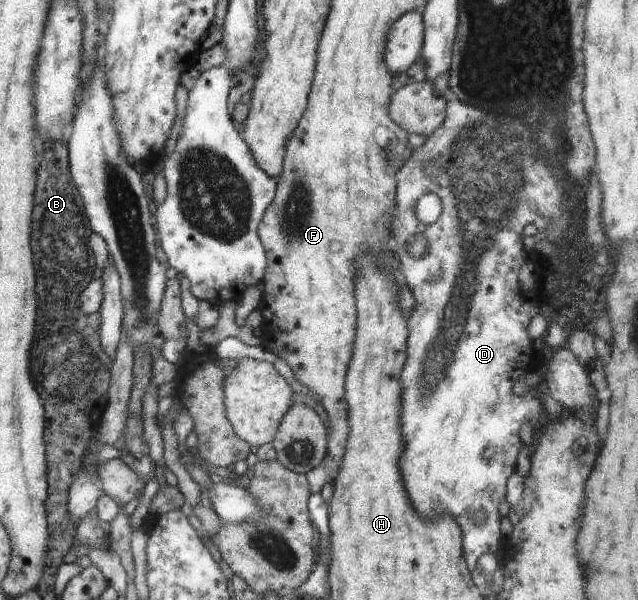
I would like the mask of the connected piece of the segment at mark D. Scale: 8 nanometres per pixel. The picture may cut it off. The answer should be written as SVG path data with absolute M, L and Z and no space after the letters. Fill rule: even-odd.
M459 101L459 102L448 102L448 103L447 103L447 104L446 104L446 115L445 115L445 118L446 118L446 119L445 119L445 120L444 120L444 123L443 123L443 124L442 124L442 125L441 125L441 126L439 126L439 128L437 128L437 130L436 130L436 131L435 131L435 132L433 132L433 134L432 134L432 135L429 135L429 136L428 136L428 137L427 137L427 138L426 138L426 141L425 141L425 142L424 142L424 143L423 143L423 144L422 144L422 145L421 145L421 146L419 146L419 147L417 147L417 148L415 148L415 149L413 149L413 151L412 151L412 153L411 153L411 156L410 156L410 157L409 157L409 158L408 158L408 159L407 159L407 160L406 160L406 163L405 163L405 164L404 164L404 165L403 165L403 166L402 166L402 167L401 167L401 168L400 168L400 169L399 169L399 170L398 170L398 171L397 171L397 172L396 172L396 200L397 200L397 202L396 202L396 203L395 203L395 204L394 204L394 212L393 212L393 213L392 213L392 222L391 222L391 224L392 224L392 238L391 238L391 239L390 239L390 242L389 242L389 243L390 243L390 246L391 246L391 249L393 249L393 250L394 250L394 254L395 254L395 255L397 255L397 258L398 258L398 264L399 264L399 265L398 265L398 267L399 267L399 268L400 268L400 271L401 271L401 272L402 272L402 275L403 275L403 276L404 276L404 282L405 282L405 283L406 283L406 284L407 284L407 285L408 285L408 287L409 287L409 288L410 288L410 289L411 289L411 292L412 292L412 295L413 295L413 298L414 298L414 299L415 299L415 304L414 304L414 307L413 307L413 308L412 308L412 312L411 312L411 313L409 313L409 314L408 314L408 315L407 315L407 318L406 318L406 324L407 324L407 326L408 326L408 335L407 335L407 340L406 340L406 352L407 352L407 354L406 354L406 356L407 356L407 358L406 358L406 360L407 360L407 362L405 362L405 364L404 364L404 366L405 366L405 368L403 368L403 372L401 372L401 380L403 380L403 386L401 386L401 388L403 388L403 398L401 398L401 404L403 404L403 414L401 414L401 420L399 420L399 422L401 422L401 432L403 432L403 444L405 444L405 452L403 452L403 454L401 454L401 476L403 476L403 484L405 484L405 488L407 488L407 496L409 496L409 502L411 502L411 504L413 504L413 508L417 508L417 514L419 514L419 516L423 516L423 518L429 518L429 516L434 516L434 515L449 515L449 516L450 516L450 517L453 517L453 518L454 518L454 519L455 519L455 522L456 522L456 523L457 523L457 524L458 524L458 525L459 525L459 526L460 526L460 529L461 529L461 530L462 530L462 547L463 547L463 548L464 548L464 557L465 557L465 560L466 560L466 563L467 563L467 564L468 564L468 569L469 569L469 570L470 570L470 572L472 572L472 571L473 571L473 570L475 570L475 567L476 567L476 564L477 564L477 559L478 559L478 558L479 558L479 557L480 557L480 556L481 556L481 555L482 555L482 554L485 554L485 553L487 553L487 552L490 552L490 553L494 553L494 554L497 554L497 547L498 547L498 546L499 546L499 540L501 540L501 535L502 535L502 534L501 534L501 530L500 530L500 529L499 529L499 525L500 525L500 521L499 521L499 520L500 520L500 517L501 517L501 516L500 516L500 515L499 515L499 508L498 508L498 506L499 506L499 501L500 501L500 500L501 500L501 499L503 499L503 497L505 497L505 496L506 496L506 484L507 484L507 481L508 481L508 478L509 478L509 477L510 477L510 476L511 476L511 475L512 475L512 472L513 472L513 471L515 471L515 470L516 470L516 462L517 462L517 454L519 454L519 449L520 449L520 448L521 448L521 447L522 447L522 446L523 446L523 443L522 443L522 441L521 441L521 438L520 438L520 437L519 437L519 430L520 430L520 428L521 428L521 425L522 425L522 424L525 424L525 422L531 422L531 425L532 425L532 427L533 427L533 430L534 430L534 428L535 428L535 425L536 425L536 424L538 424L538 418L539 418L539 414L540 414L540 412L541 412L541 404L540 404L540 402L539 402L539 400L538 400L538 398L539 398L539 397L541 397L541 395L540 395L540 394L539 394L539 393L538 393L538 392L537 392L537 390L536 390L536 387L537 387L537 386L535 386L535 388L532 388L532 389L531 389L531 391L530 391L530 392L528 392L528 393L526 393L526 394L525 394L525 396L523 396L523 397L519 397L519 396L517 396L517 395L515 395L515 394L513 394L513 393L512 393L512 387L513 387L513 385L514 385L514 384L515 384L515 382L517 382L517 380L519 380L519 378L521 378L521 376L523 376L523 375L524 375L524 374L526 374L526 373L527 373L527 371L528 371L528 369L527 369L527 365L528 365L528 364L529 364L529 360L530 360L530 356L531 356L531 355L532 355L532 354L531 354L531 352L533 352L533 350L532 350L532 349L533 349L533 346L532 346L532 345L533 345L533 341L531 341L531 340L530 340L530 339L529 339L529 334L527 334L527 326L528 326L528 324L529 324L529 322L530 322L530 320L531 320L531 319L532 319L532 318L531 318L531 316L535 316L535 314L537 314L537 306L535 306L535 302L536 302L536 300L535 300L535 298L533 298L533 296L532 296L532 294L531 294L531 288L533 288L533 294L535 294L535 292L537 292L537 282L535 282L535 280L537 280L537 274L535 274L535 272L537 272L537 270L535 270L535 264L533 264L533 272L531 272L531 260L529 260L529 250L531 250L531 248L533 248L533 244L535 244L535 240L533 240L533 238L535 238L535 236L539 236L539 241L540 241L540 238L541 238L541 237L542 237L542 235L543 235L543 234L544 234L544 235L545 235L545 234L549 234L549 238L550 238L550 239L551 239L551 240L557 240L557 239L558 239L558 238L562 238L562 236L563 236L563 232L565 232L565 231L566 231L566 230L569 230L569 226L568 226L568 225L567 225L567 222L569 222L569 219L571 219L571 218L569 218L569 216L570 216L570 214L569 214L569 210L567 210L567 206L561 206L561 204L563 204L563 200L565 200L565 194L567 194L567 192L566 192L566 191L565 191L565 189L564 189L564 188L563 188L563 178L565 178L565 177L564 177L564 176L563 176L563 174L559 174L559 173L558 173L558 171L556 171L556 169L555 169L555 168L554 168L554 166L553 166L553 165L550 165L550 164L549 164L549 162L547 162L547 166L545 166L545 162L543 162L543 160L541 160L541 156L539 156L539 146L537 146L537 144L535 144L535 140L533 140L533 138L529 138L529 126L525 126L525 128L523 128L523 122L519 122L519 120L517 120L517 122L515 122L515 120L501 120L501 122L499 122L499 120L497 120L497 124L495 124L495 120L493 120L493 118L491 118L491 114L487 114L487 112L481 112L481 110L477 110L477 108L475 108L475 106L473 106L473 105L468 105L468 104L465 104L465 103L462 103L462 102L461 102L461 101ZM428 160L434 160L434 161L435 161L435 162L436 162L436 163L437 163L437 166L438 166L438 167L439 167L439 172L438 172L438 173L437 173L437 176L434 176L434 177L428 177L428 176L427 176L427 173L426 173L426 172L425 172L425 171L424 171L424 162L425 162L425 161L428 161ZM427 193L433 193L433 194L436 194L436 195L437 195L437 196L438 196L438 197L439 197L439 198L440 198L440 199L441 199L441 202L442 202L442 213L441 213L441 216L439 216L439 218L438 218L438 219L437 219L437 220L436 220L436 221L435 221L435 222L434 222L434 223L433 223L433 224L432 224L432 225L424 225L424 224L423 224L423 223L422 223L422 222L421 222L421 221L418 221L418 218L417 218L417 217L416 217L416 214L415 214L415 213L414 213L414 206L415 206L415 203L416 203L416 202L417 202L417 200L419 200L419 197L422 197L422 196L423 196L423 195L424 195L424 194L427 194ZM545 221L548 221L548 222L551 222L551 223L550 223L550 225L549 225L549 226L548 226L548 227L544 227L544 223L545 223ZM527 228L529 228L529 230L531 230L531 234L527 234L527 232L525 232L525 230L527 230ZM414 234L415 234L415 235L416 235L416 234L424 234L424 235L425 235L425 238L426 238L426 239L427 239L427 244L428 244L428 251L427 251L427 252L426 252L426 253L425 253L425 254L424 254L424 255L423 255L423 256L422 256L422 257L419 257L419 258L417 258L417 257L415 257L415 258L413 258L413 257L412 257L412 256L411 256L411 253L408 253L408 252L407 252L407 244L408 244L408 237L411 237L411 238L413 238L413 236L414 236ZM527 236L533 236L533 238L531 238L531 244L525 244L525 240L523 240L523 246L521 246L521 238L527 238ZM487 448L493 448L493 450L495 450L495 454L493 454L493 457L492 457L492 458L491 458L491 459L485 459L485 458L483 458L483 452L485 452L485 450L487 450ZM478 513L482 513L482 514L483 514L483 515L484 515L484 517L483 517L483 518L482 518L482 521L478 521L478 520L477 520L477 519L476 519L476 517L477 517L477 516L478 516Z

